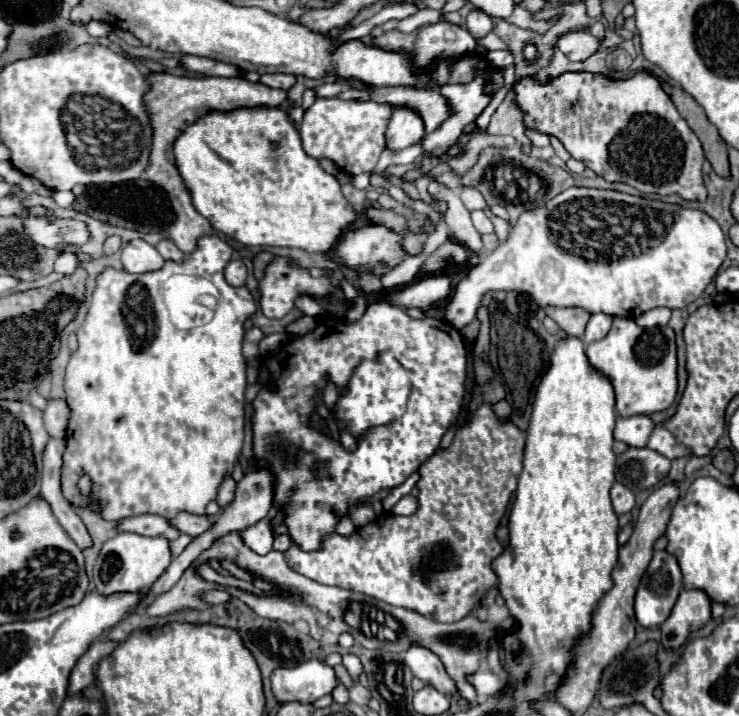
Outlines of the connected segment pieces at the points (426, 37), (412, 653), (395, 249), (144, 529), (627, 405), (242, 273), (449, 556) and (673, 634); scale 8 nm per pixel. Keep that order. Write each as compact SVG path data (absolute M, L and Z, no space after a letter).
M436 22L420 30L412 50L412 60L418 68L430 68L438 58L456 60L466 52L474 54L474 50L476 40L468 30L450 22Z
M414 642L414 644L410 644L410 648L404 654L404 662L410 666L410 670L416 678L432 684L438 692L442 692L446 696L458 694L454 680L450 680L450 676L444 670L444 664L432 650Z
M366 224L346 230L334 248L334 256L348 268L356 268L360 272L370 268L376 274L382 274L386 268L404 260L400 240L402 236L394 234L386 226Z
M142 514L142 516L132 516L120 522L120 528L124 532L136 532L142 536L164 536L166 540L176 540L180 536L178 528L172 528L166 518L154 516L154 514Z
M614 318L610 332L586 346L590 366L604 374L616 392L616 410L622 418L628 416L650 416L666 410L676 400L678 378L676 378L676 342L674 332L668 326L640 328L630 318Z
M232 260L224 268L224 278L232 286L244 286L246 284L246 266L240 260Z
M474 360L476 382L482 386L484 404L470 416L470 422L462 426L452 444L430 456L420 468L420 508L412 516L380 516L378 520L356 530L350 538L340 534L330 534L324 538L324 548L318 552L302 552L296 544L284 552L288 566L320 584L340 586L354 592L368 594L392 606L402 606L414 610L422 616L434 618L436 622L456 622L468 616L482 596L496 584L496 574L492 570L492 560L502 554L502 544L496 538L496 528L508 508L510 496L516 490L516 480L522 468L524 438L526 434L510 422L500 422L490 404L504 398L506 392L498 380L490 382L492 366L482 360Z
M682 590L668 620L660 626L660 646L678 650L686 644L690 632L700 630L710 620L710 600L700 590Z

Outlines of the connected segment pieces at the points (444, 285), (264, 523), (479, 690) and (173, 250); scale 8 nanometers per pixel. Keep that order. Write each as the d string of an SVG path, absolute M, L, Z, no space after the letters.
M432 274L414 280L414 284L406 286L400 292L390 294L386 300L392 304L402 304L402 306L412 306L412 308L430 308L450 296L452 290L452 278L448 274Z
M260 520L258 524L242 530L240 536L244 536L244 544L248 544L248 548L252 548L260 556L272 550L274 538L272 538L272 524L268 520Z
M474 672L474 674L468 674L466 680L474 686L474 690L478 694L478 700L480 700L480 694L482 696L494 696L506 686L506 680L502 680L494 672Z
M162 240L162 242L156 246L156 250L164 256L164 260L176 260L176 262L180 262L180 260L186 258L186 254L180 252L180 250L176 248L176 244L172 244L172 240Z

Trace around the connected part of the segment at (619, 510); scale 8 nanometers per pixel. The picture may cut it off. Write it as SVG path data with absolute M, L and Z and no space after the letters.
M616 482L610 490L610 496L612 496L612 506L614 506L616 514L626 514L634 508L634 494L626 486Z

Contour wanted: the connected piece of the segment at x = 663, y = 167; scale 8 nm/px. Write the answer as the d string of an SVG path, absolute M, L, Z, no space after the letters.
M582 70L564 72L544 84L528 76L514 82L512 90L526 128L558 138L572 158L584 162L606 182L622 182L642 194L706 198L702 146L652 74L636 72L632 78L616 80Z

